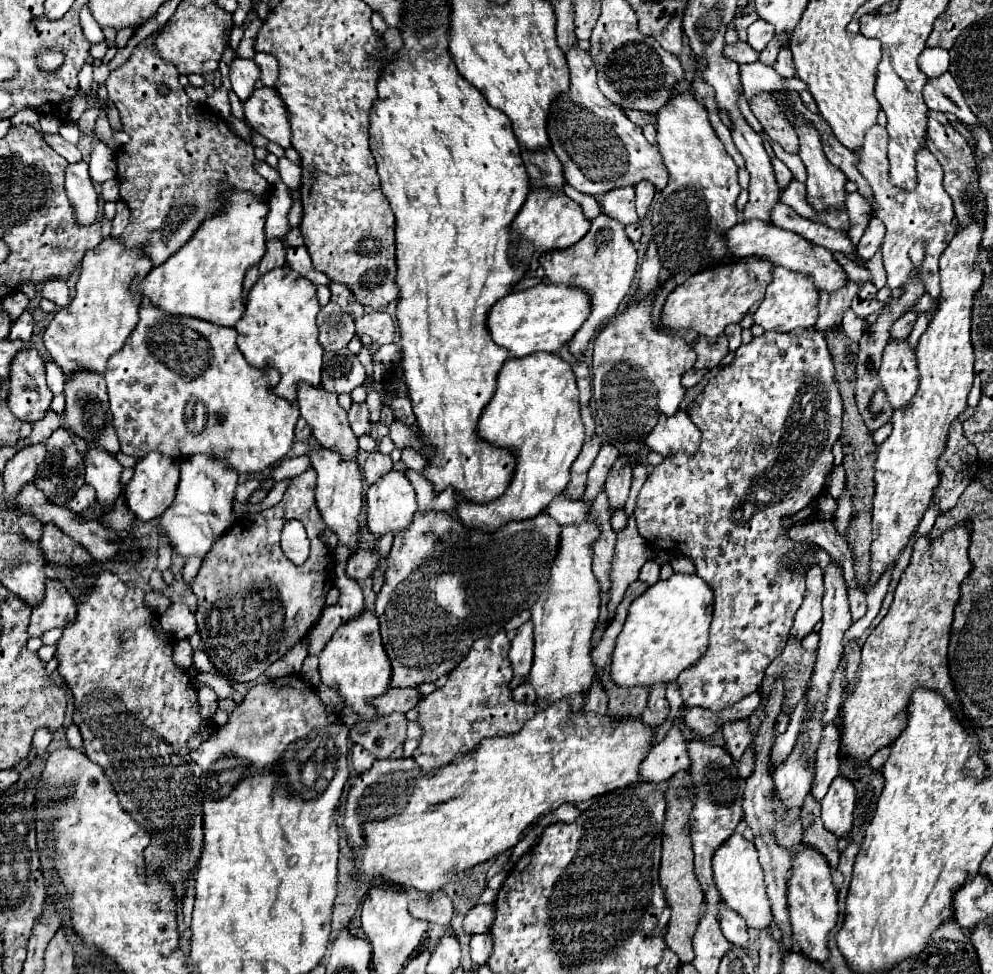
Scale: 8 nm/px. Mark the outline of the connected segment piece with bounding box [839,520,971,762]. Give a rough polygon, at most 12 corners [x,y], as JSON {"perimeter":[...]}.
{"perimeter":[[971,524],[917,536],[841,704],[867,762],[919,686],[961,718],[947,666]]}

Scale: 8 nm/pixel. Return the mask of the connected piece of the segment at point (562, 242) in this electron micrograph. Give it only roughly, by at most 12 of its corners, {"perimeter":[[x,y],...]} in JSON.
{"perimeter":[[531,188],[511,226],[537,256],[569,248],[591,220],[565,192]]}

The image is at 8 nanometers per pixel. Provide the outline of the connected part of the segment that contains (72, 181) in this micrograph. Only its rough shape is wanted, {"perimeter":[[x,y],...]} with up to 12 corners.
{"perimeter":[[87,162],[69,164],[65,188],[77,220],[97,220],[97,192]]}

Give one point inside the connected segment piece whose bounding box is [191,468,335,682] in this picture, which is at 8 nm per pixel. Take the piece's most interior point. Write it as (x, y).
(253, 603)

